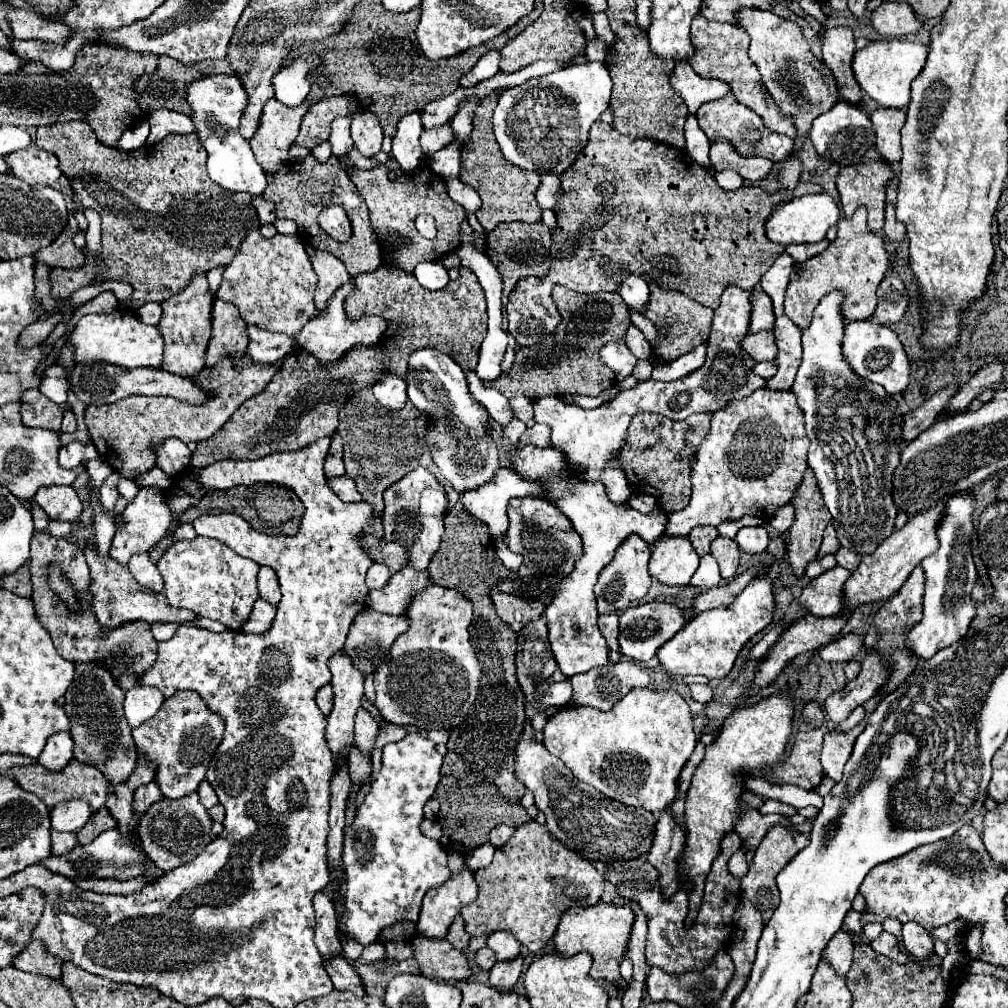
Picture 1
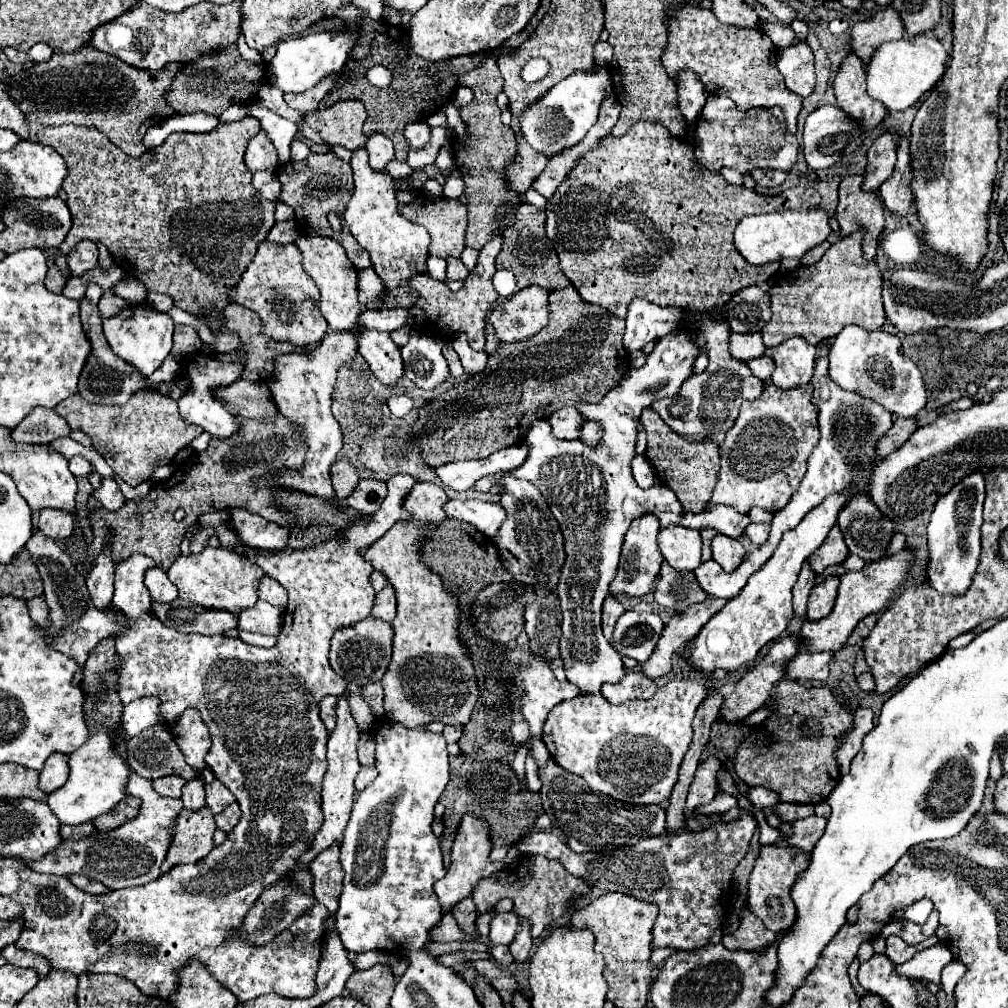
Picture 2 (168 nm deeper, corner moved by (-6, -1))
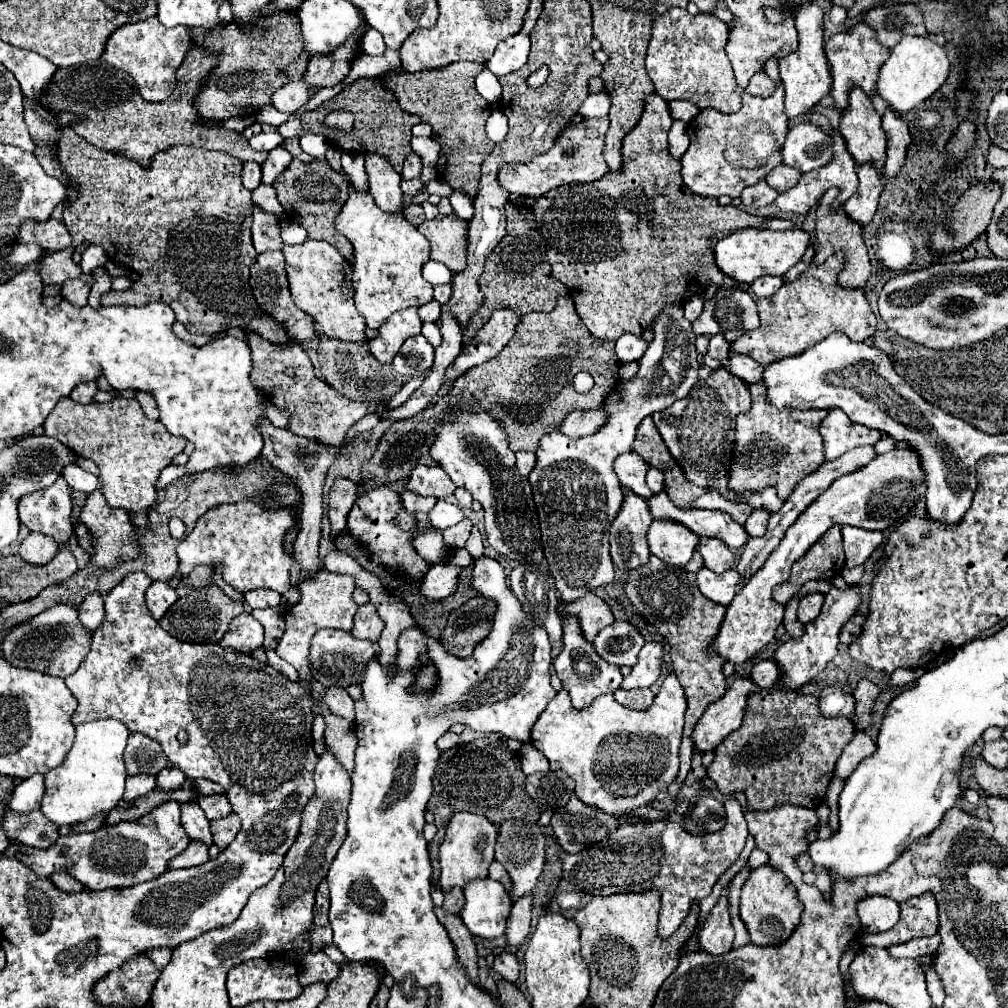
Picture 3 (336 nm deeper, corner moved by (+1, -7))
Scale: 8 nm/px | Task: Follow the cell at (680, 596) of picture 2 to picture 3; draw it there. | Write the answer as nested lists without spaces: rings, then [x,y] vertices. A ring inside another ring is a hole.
[[[650,555],[648,565],[640,565],[640,569],[630,569],[628,579],[622,583],[626,597],[636,607],[636,611],[648,621],[656,633],[668,643],[670,647],[670,659],[674,667],[674,675],[678,677],[680,685],[684,687],[688,709],[686,709],[686,725],[684,725],[684,737],[680,747],[680,773],[676,781],[668,787],[670,795],[676,797],[680,793],[682,781],[686,773],[690,771],[690,759],[694,755],[692,745],[692,731],[706,707],[714,701],[718,701],[726,693],[726,677],[722,673],[724,659],[716,657],[714,653],[708,653],[708,647],[716,639],[716,633],[724,621],[726,607],[716,605],[714,601],[708,601],[696,585],[696,573],[690,573],[682,567],[668,565],[660,561],[656,555]]]

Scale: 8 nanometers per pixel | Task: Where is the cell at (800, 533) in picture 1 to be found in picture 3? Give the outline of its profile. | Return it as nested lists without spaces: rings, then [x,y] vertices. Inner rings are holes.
[[[794,597],[794,599],[788,601],[788,605],[786,605],[784,625],[786,625],[786,631],[790,633],[790,637],[802,637],[802,635],[804,635],[804,625],[802,625],[802,623],[798,621],[798,617],[796,617],[798,601],[800,601],[800,597]]]

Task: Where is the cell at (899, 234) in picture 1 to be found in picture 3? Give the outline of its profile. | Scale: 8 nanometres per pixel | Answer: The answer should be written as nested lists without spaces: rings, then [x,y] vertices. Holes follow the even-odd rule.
[[[886,107],[882,115],[882,129],[888,137],[888,149],[886,149],[886,167],[884,177],[894,179],[900,173],[900,167],[906,159],[906,147],[910,143],[910,129],[908,123],[902,119],[900,113],[896,113],[892,107]]]

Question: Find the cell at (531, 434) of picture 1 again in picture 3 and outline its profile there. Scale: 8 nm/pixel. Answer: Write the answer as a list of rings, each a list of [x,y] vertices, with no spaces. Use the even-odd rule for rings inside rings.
[[[604,407],[594,411],[574,411],[562,421],[560,431],[572,439],[580,439],[596,433],[596,429],[604,425],[604,421],[608,421],[608,413],[604,413]]]

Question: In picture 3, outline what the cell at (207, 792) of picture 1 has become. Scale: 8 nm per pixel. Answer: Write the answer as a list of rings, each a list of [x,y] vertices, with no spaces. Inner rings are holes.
[[[210,795],[210,797],[200,797],[198,805],[202,807],[202,811],[206,813],[206,817],[210,821],[214,819],[222,819],[226,815],[232,813],[232,807],[230,807],[230,801],[226,795]]]

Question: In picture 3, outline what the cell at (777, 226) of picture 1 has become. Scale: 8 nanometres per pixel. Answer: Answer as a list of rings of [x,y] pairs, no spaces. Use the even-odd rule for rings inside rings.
[[[742,229],[732,233],[730,237],[720,239],[714,245],[714,259],[720,271],[724,275],[736,279],[740,285],[752,285],[758,277],[764,275],[786,275],[786,271],[796,265],[804,253],[804,249],[810,243],[810,235],[802,229],[790,229],[790,231],[758,231],[758,229]]]

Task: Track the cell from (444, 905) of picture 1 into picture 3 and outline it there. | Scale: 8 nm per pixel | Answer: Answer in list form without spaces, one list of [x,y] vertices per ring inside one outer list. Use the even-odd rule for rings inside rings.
[[[454,813],[446,827],[444,843],[440,845],[440,889],[448,891],[452,887],[464,887],[472,879],[488,877],[488,867],[494,861],[494,843],[496,843],[496,827],[486,817],[478,817],[474,813]]]

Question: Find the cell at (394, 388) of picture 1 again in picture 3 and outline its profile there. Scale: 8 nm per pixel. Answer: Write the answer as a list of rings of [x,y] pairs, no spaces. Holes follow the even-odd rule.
[[[304,241],[302,245],[284,245],[282,253],[286,257],[286,275],[292,301],[306,311],[328,337],[366,345],[368,339],[364,335],[364,317],[360,317],[354,307],[352,265],[340,255],[340,251],[326,241]]]

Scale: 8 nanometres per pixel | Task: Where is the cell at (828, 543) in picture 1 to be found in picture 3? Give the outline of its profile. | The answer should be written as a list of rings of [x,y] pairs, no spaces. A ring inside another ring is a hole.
[[[834,525],[824,537],[820,537],[820,541],[816,541],[816,545],[812,545],[812,549],[808,549],[808,553],[800,561],[796,561],[796,565],[792,565],[790,579],[782,585],[776,585],[776,589],[772,591],[772,599],[780,605],[786,605],[786,601],[792,599],[806,581],[832,579],[840,575],[842,569],[842,533],[840,525]]]

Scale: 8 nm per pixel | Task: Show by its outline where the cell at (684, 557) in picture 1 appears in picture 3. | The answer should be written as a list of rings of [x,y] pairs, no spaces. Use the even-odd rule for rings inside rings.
[[[654,519],[648,529],[648,543],[656,557],[674,567],[684,567],[692,559],[700,537],[676,521]]]

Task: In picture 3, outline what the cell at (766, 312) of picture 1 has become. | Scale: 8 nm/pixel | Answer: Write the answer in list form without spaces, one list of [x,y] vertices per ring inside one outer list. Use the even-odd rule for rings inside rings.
[[[740,287],[718,289],[712,299],[704,301],[702,315],[692,323],[696,335],[722,333],[726,341],[734,341],[758,325],[756,303],[752,295]]]

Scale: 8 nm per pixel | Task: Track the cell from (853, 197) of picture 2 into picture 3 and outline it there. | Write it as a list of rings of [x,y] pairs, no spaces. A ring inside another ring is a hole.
[[[832,187],[828,193],[822,197],[818,209],[816,209],[816,229],[814,229],[814,245],[816,245],[816,255],[812,257],[812,265],[824,263],[830,255],[842,251],[844,253],[844,267],[838,273],[838,285],[844,289],[856,289],[864,287],[866,279],[870,277],[870,259],[862,241],[862,227],[846,217],[844,211],[830,211],[832,197],[838,195],[838,189]]]

